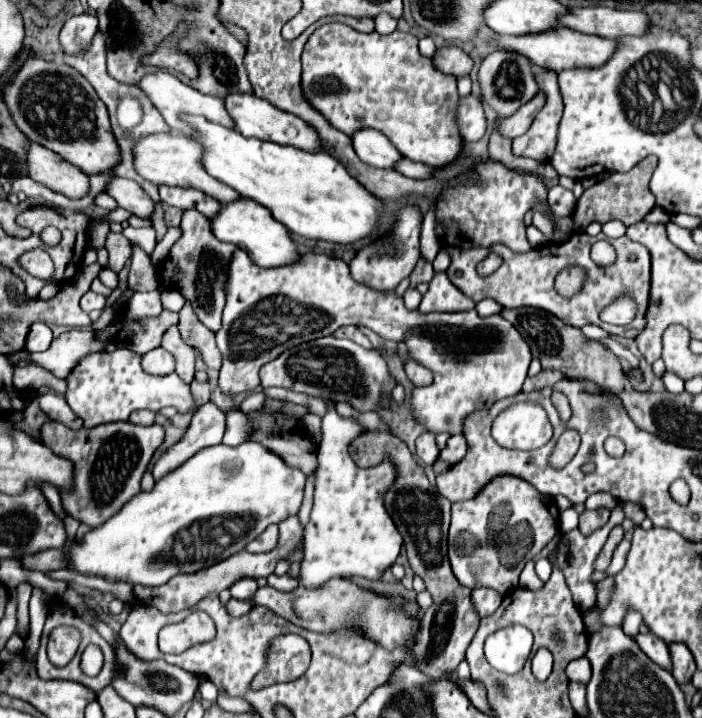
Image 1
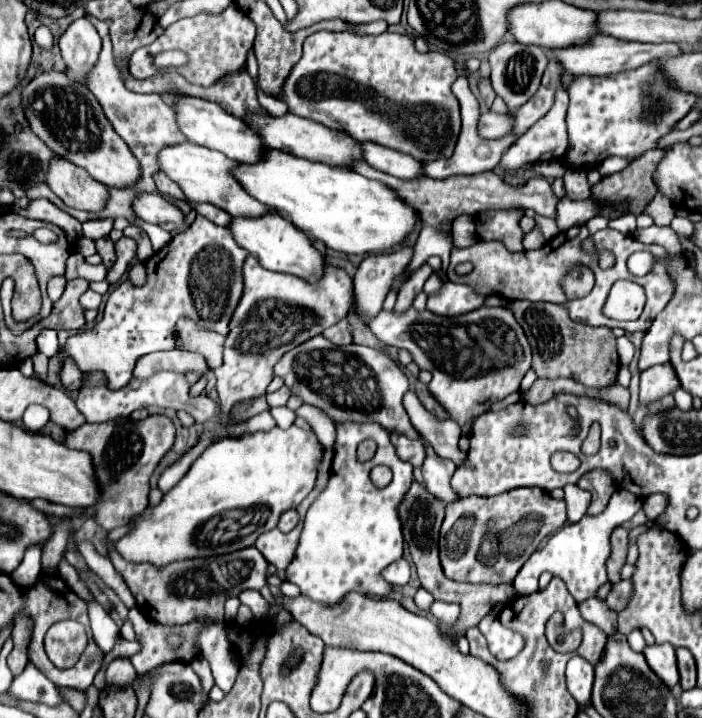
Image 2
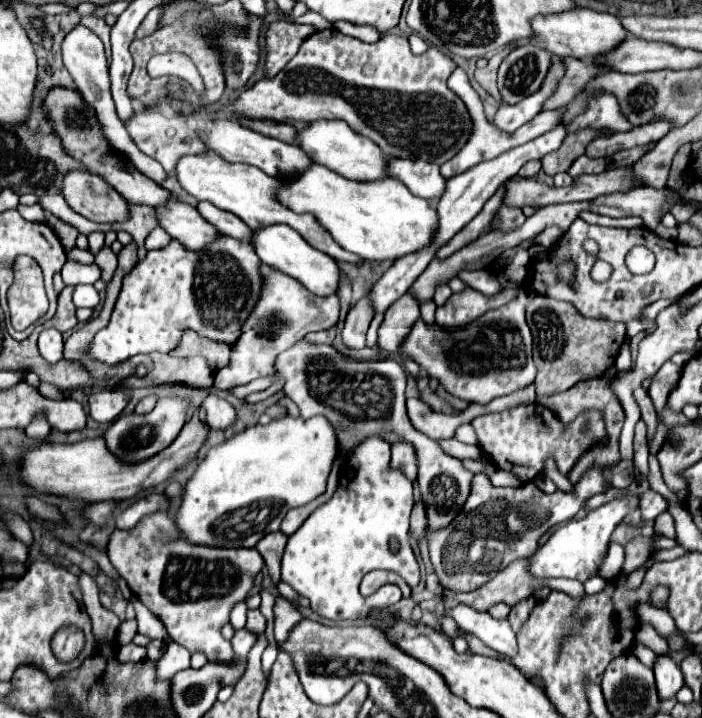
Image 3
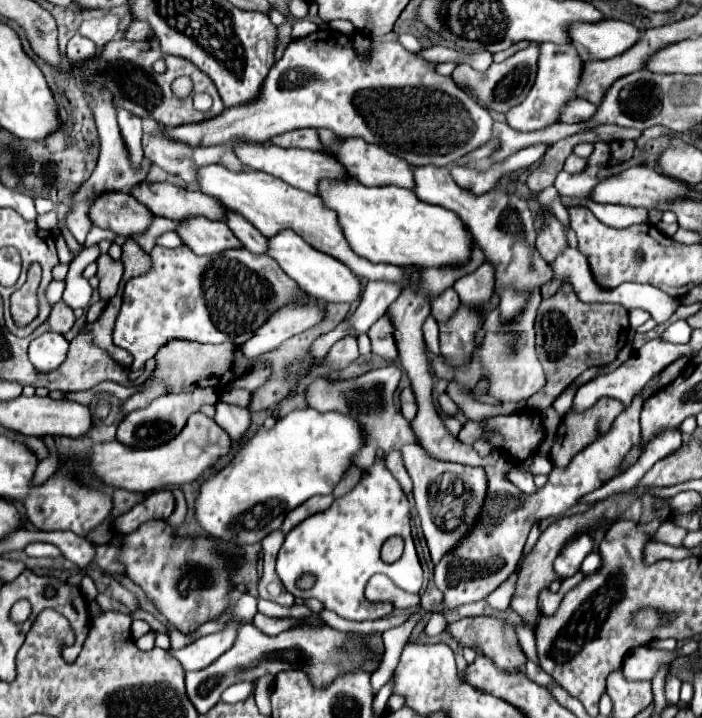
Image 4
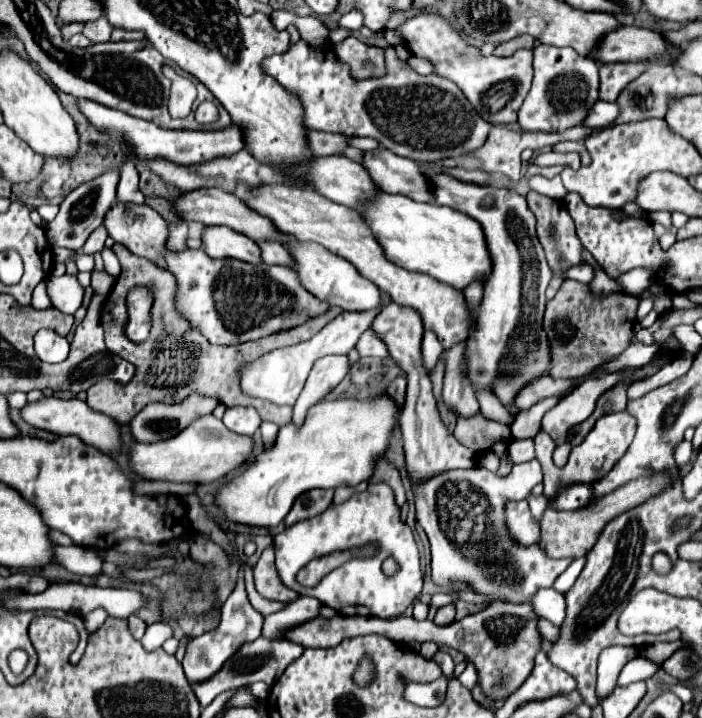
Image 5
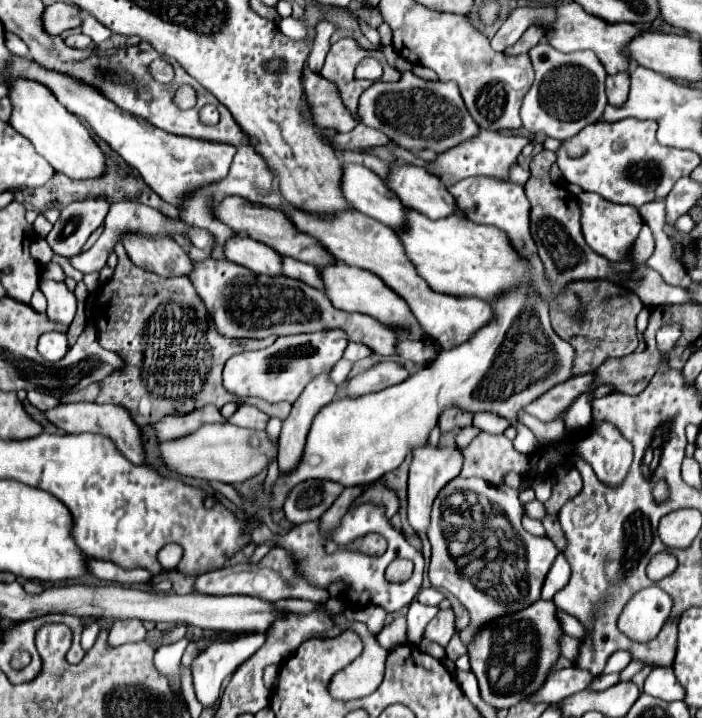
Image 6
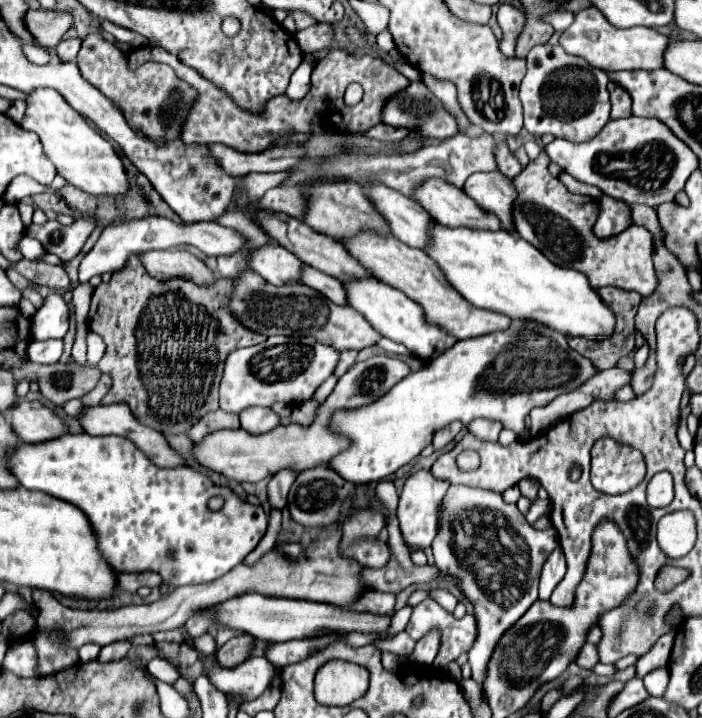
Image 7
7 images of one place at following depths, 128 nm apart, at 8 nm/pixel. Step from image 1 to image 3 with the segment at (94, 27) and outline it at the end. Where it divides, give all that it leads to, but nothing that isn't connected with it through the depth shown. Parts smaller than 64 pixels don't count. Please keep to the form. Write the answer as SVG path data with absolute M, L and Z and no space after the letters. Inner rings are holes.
M78 24L72 32L68 32L68 36L64 38L62 42L62 58L64 58L64 66L66 70L70 72L70 76L74 78L74 84L76 88L84 94L84 100L96 110L96 116L104 128L104 136L106 140L110 142L110 146L122 154L134 168L138 168L144 176L152 178L156 184L162 184L168 174L164 172L164 168L160 164L156 164L156 160L152 160L150 156L144 156L136 144L132 144L132 140L128 140L128 132L124 132L124 124L122 120L116 116L116 110L114 110L114 100L110 96L110 76L108 76L108 62L106 62L106 56L104 56L104 46L102 46L102 40L86 26Z

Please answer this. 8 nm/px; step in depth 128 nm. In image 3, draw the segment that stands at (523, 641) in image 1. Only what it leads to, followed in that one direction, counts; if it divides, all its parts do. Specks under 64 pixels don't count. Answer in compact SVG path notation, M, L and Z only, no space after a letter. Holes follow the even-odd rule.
M458 604L452 610L446 610L446 614L454 618L458 632L480 636L480 640L492 650L506 654L506 656L516 656L518 652L516 634L510 628L508 620L496 620L488 612L480 614L468 608L466 604Z

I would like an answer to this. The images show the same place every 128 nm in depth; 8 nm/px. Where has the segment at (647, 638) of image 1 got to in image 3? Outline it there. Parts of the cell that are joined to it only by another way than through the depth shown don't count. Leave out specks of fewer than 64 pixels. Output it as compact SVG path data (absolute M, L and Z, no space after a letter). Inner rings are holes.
M670 654L656 656L656 662L654 662L654 668L652 670L654 670L658 694L660 694L662 700L664 698L674 698L676 692L684 686L680 666L672 660Z

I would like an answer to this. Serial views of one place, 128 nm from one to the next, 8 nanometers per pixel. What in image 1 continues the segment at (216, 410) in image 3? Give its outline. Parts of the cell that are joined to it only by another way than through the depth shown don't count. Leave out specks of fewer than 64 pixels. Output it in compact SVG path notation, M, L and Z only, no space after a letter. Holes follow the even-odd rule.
M130 348L84 356L66 378L66 402L74 414L84 420L86 428L128 420L130 412L142 408L158 412L160 408L174 406L180 414L196 410L188 384L184 384L174 372L166 376L146 374L140 366L140 356Z

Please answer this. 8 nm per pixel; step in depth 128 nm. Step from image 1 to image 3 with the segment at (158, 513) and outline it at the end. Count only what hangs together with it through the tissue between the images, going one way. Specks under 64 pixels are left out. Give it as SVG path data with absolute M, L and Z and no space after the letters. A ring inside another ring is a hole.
M286 416L282 420L272 420L266 426L256 424L232 436L224 444L210 448L194 476L184 486L174 518L178 536L190 544L212 548L254 548L262 536L280 528L282 516L286 516L290 508L308 504L326 490L326 478L336 458L336 448L336 430L328 420L324 420L324 416L308 420Z

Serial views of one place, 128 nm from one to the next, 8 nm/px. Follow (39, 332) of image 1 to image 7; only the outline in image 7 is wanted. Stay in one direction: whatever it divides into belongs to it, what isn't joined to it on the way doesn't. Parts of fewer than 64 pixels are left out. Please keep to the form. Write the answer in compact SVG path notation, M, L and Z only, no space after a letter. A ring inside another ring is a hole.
M34 340L28 346L28 358L32 362L40 362L40 364L54 364L60 360L64 350L64 342L62 340Z

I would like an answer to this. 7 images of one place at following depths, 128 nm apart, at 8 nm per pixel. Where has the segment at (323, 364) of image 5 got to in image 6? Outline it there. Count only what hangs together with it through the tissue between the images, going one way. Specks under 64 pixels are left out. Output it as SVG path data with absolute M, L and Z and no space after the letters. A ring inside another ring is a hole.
M322 372L308 382L300 394L300 400L292 404L290 416L282 422L282 434L278 442L280 474L288 474L290 468L296 468L304 452L304 440L308 436L312 416L316 416L324 404L334 400L336 390L338 386L330 380L330 374Z

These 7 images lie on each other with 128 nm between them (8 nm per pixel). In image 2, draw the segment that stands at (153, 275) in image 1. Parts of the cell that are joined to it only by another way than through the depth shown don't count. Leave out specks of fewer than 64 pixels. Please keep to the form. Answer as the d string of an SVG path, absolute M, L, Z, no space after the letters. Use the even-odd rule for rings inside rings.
M136 262L130 266L128 270L128 280L134 284L134 286L142 286L147 280L147 270L143 262Z

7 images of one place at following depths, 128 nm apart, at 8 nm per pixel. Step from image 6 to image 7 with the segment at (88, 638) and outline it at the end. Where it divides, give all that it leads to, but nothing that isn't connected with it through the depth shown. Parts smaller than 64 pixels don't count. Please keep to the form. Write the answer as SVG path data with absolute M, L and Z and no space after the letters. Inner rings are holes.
M84 644L78 652L80 652L80 662L90 662L90 660L98 658L100 646L96 646L96 644Z

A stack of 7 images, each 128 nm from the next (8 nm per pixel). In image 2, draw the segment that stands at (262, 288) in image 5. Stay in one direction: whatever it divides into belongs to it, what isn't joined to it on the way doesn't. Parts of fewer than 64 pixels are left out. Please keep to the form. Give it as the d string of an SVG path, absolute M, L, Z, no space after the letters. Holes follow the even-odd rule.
M196 216L194 224L184 234L172 238L168 246L146 260L150 274L144 286L136 288L128 284L128 280L122 282L110 294L104 318L96 322L94 328L66 340L66 346L58 352L60 364L72 358L82 372L104 370L112 388L122 388L132 378L132 370L140 356L172 348L172 328L180 316L188 316L202 328L226 336L228 320L244 288L244 256L248 256L248 252L232 240L228 228L216 226L204 216Z

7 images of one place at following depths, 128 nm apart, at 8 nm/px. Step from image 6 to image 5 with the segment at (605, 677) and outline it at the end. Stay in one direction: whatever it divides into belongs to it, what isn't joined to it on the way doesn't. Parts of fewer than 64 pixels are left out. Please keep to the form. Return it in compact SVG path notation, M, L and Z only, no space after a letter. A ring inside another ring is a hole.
M634 656L620 672L618 676L618 686L628 686L632 682L644 682L652 678L660 670L660 664L644 658L644 656Z

